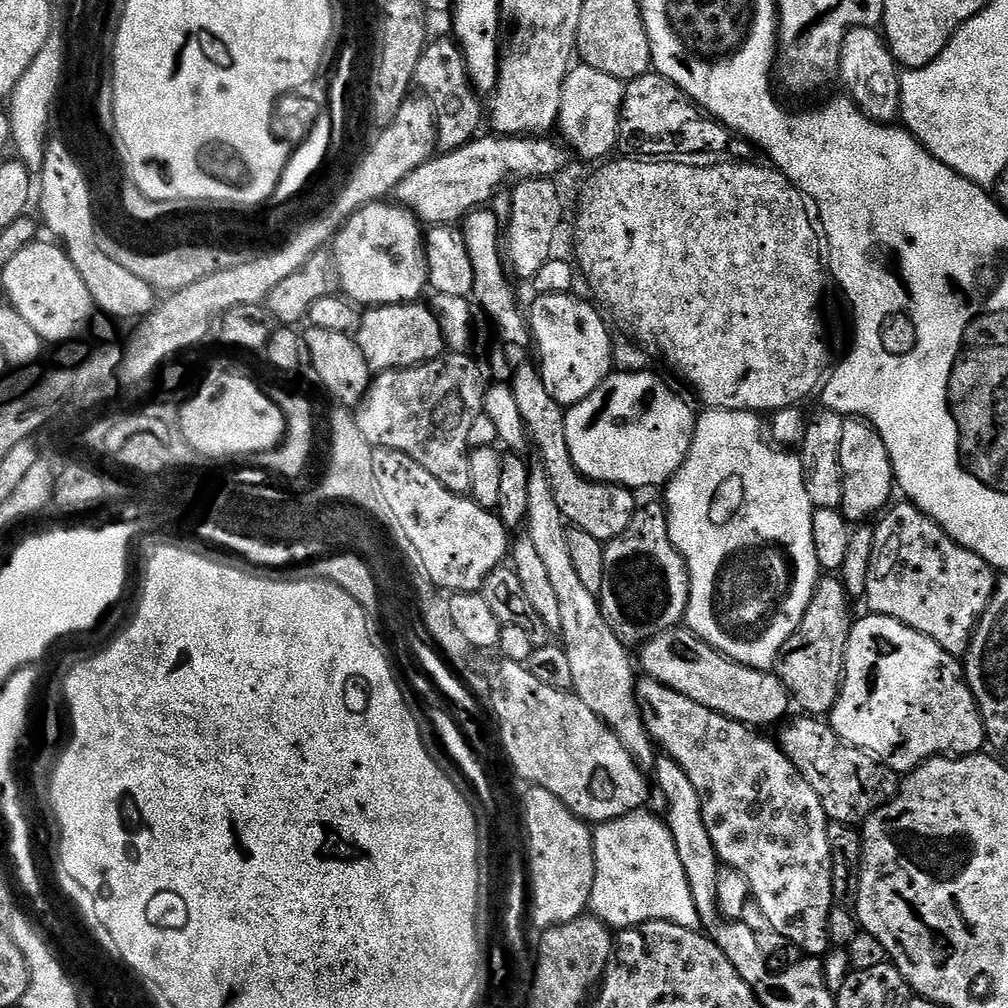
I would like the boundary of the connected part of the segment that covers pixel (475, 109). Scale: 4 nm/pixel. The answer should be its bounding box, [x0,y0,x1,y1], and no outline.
[412,39,486,153]

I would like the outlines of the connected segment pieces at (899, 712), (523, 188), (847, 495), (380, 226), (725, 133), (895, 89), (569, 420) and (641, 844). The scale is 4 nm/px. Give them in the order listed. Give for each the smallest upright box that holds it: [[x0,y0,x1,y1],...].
[[830,614,986,774],[506,178,563,282],[838,419,894,525],[334,202,430,306],[616,70,730,158],[838,28,900,124],[563,371,697,489],[589,808,701,931]]

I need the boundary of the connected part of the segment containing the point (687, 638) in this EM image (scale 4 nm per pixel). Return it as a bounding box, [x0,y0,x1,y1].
[638,626,790,725]

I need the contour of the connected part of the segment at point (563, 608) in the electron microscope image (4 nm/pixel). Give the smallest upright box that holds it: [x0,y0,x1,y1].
[526,466,658,770]

